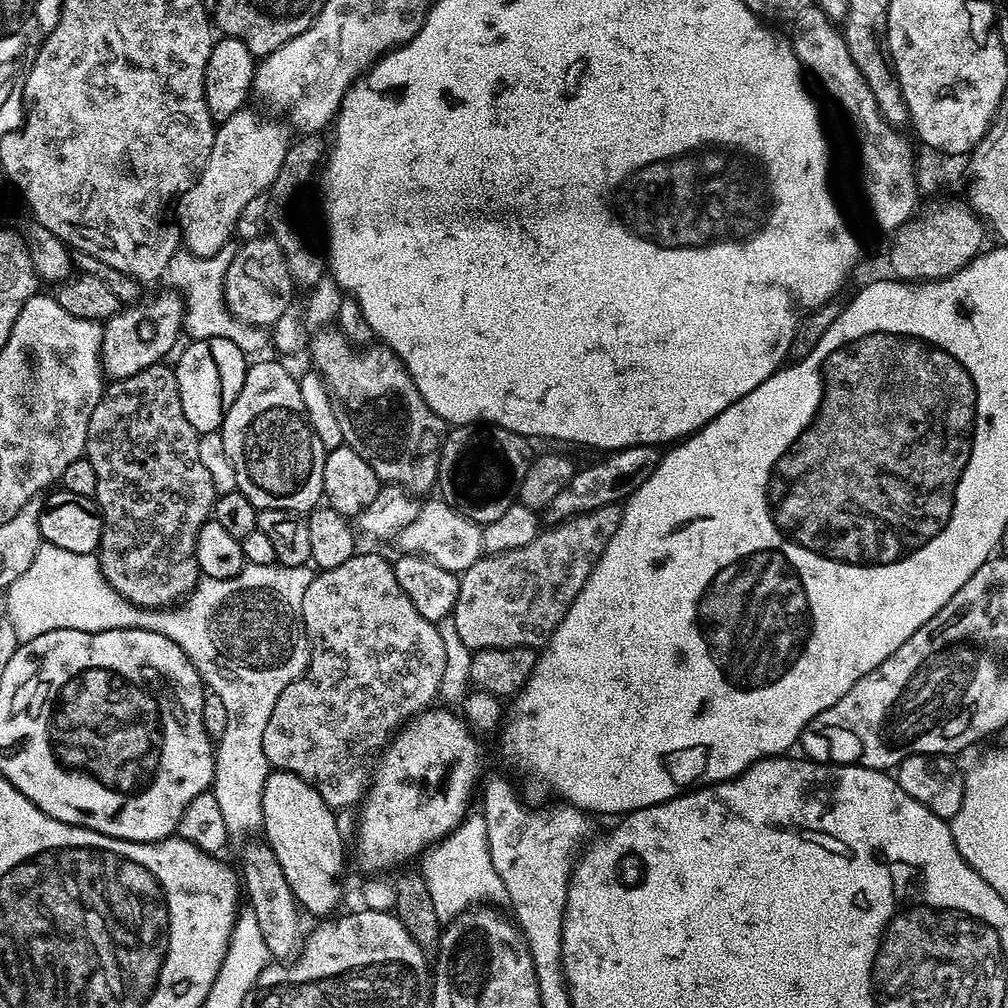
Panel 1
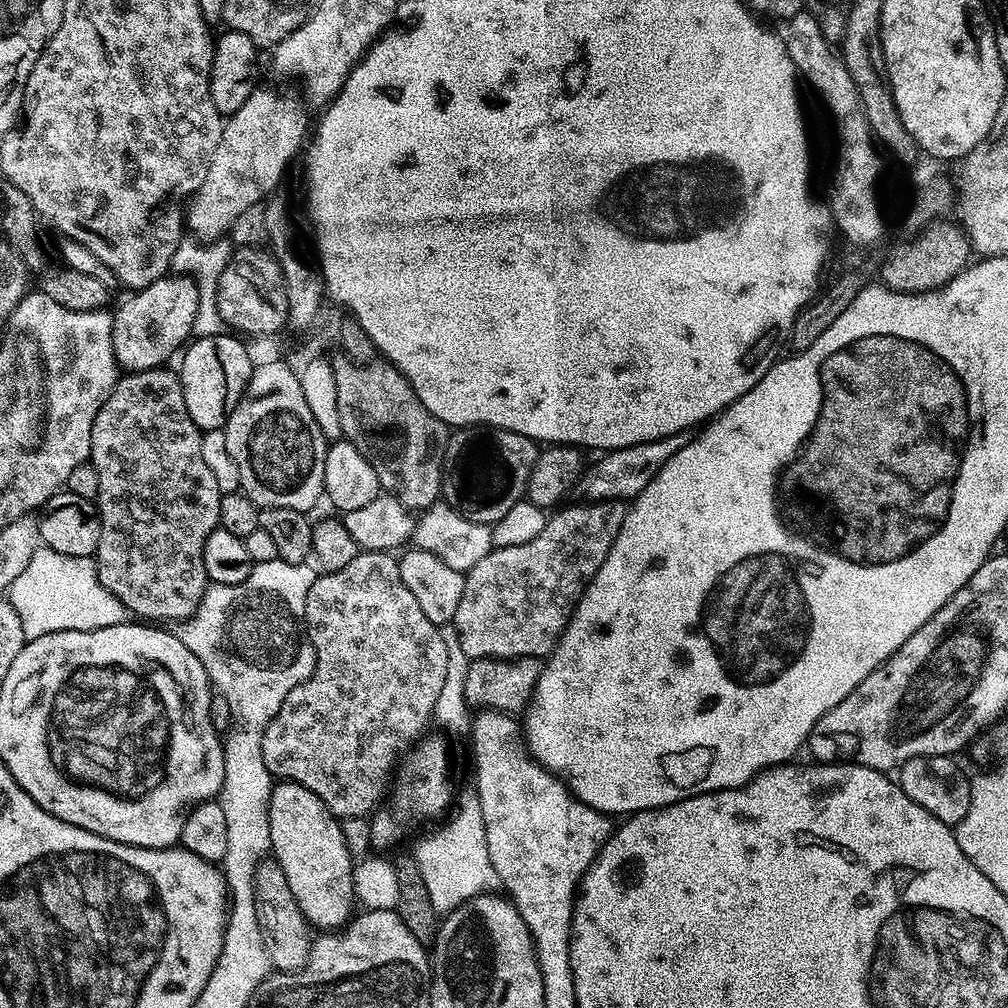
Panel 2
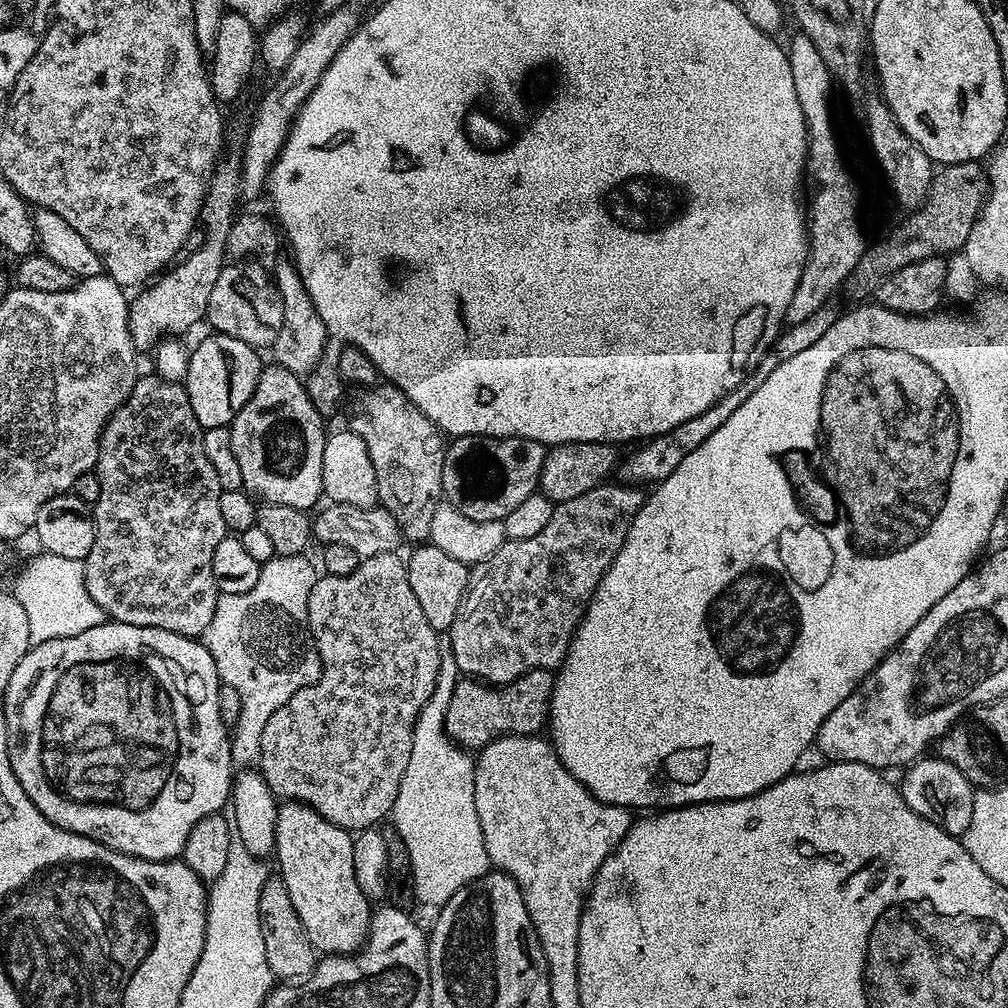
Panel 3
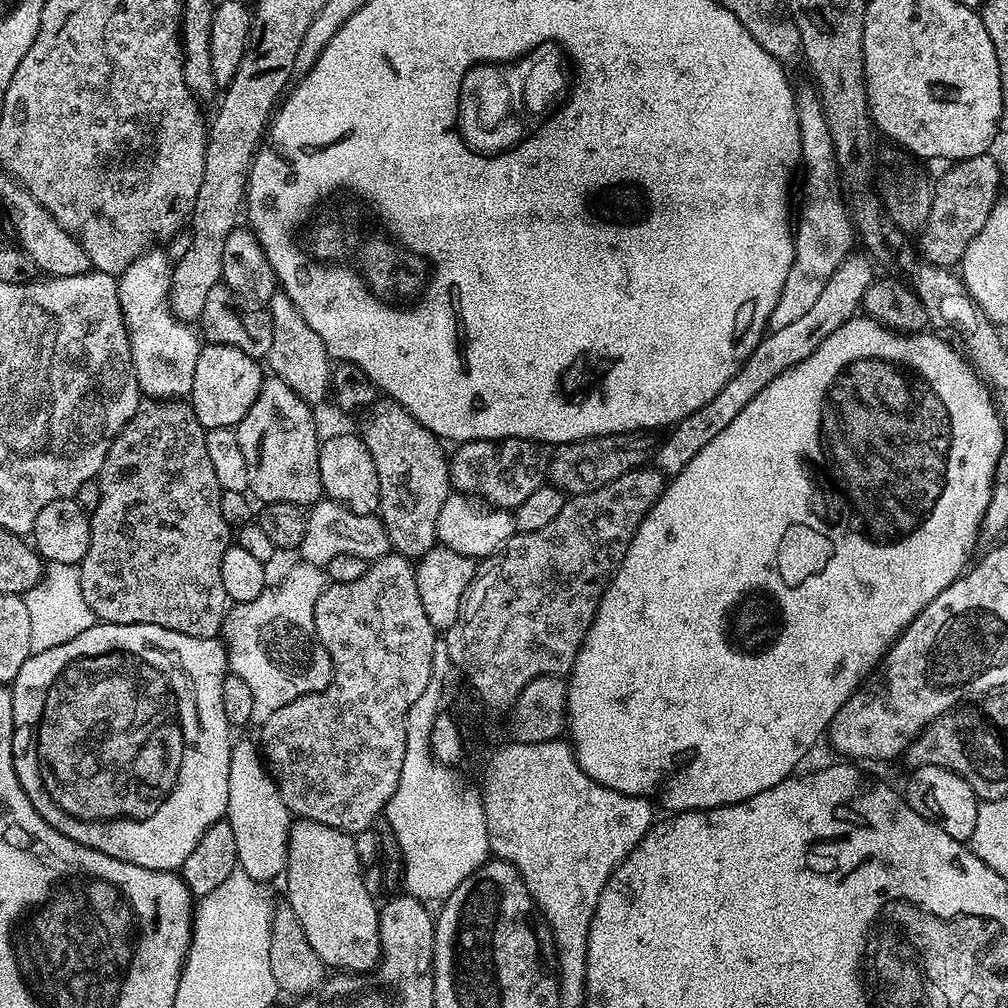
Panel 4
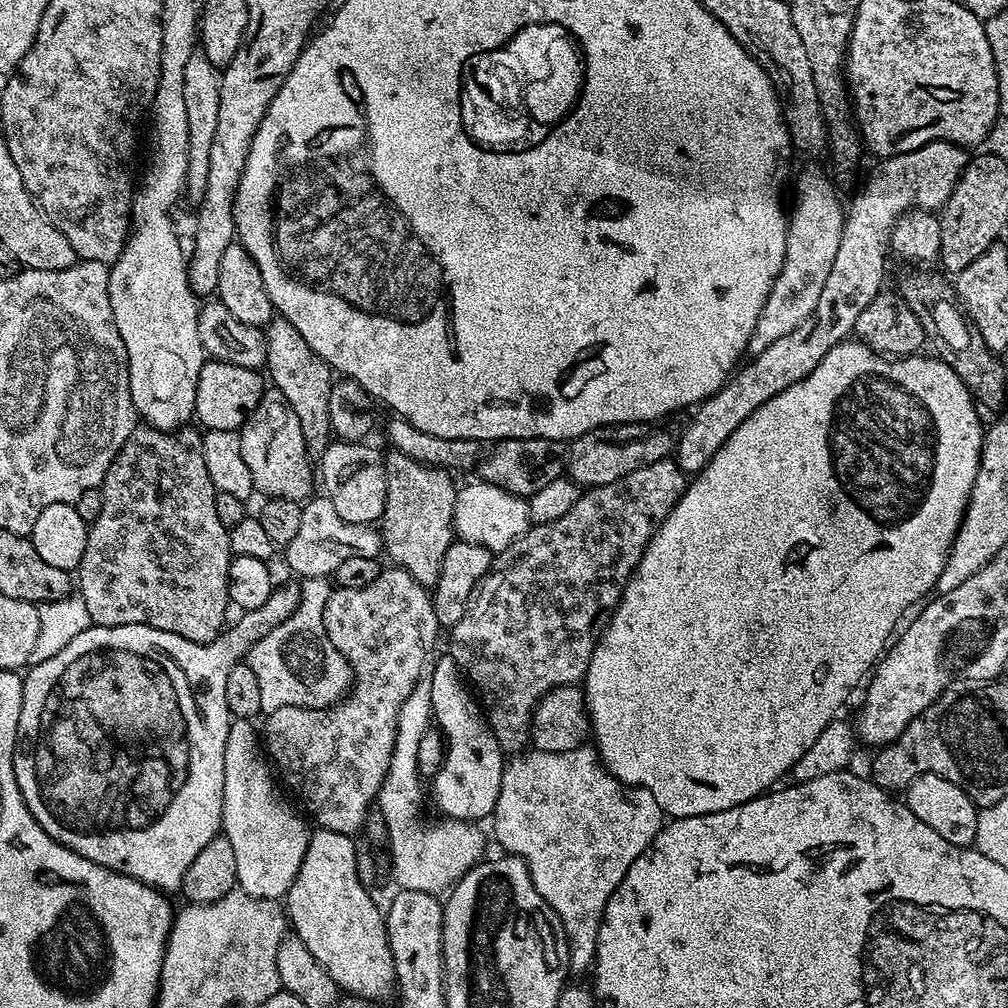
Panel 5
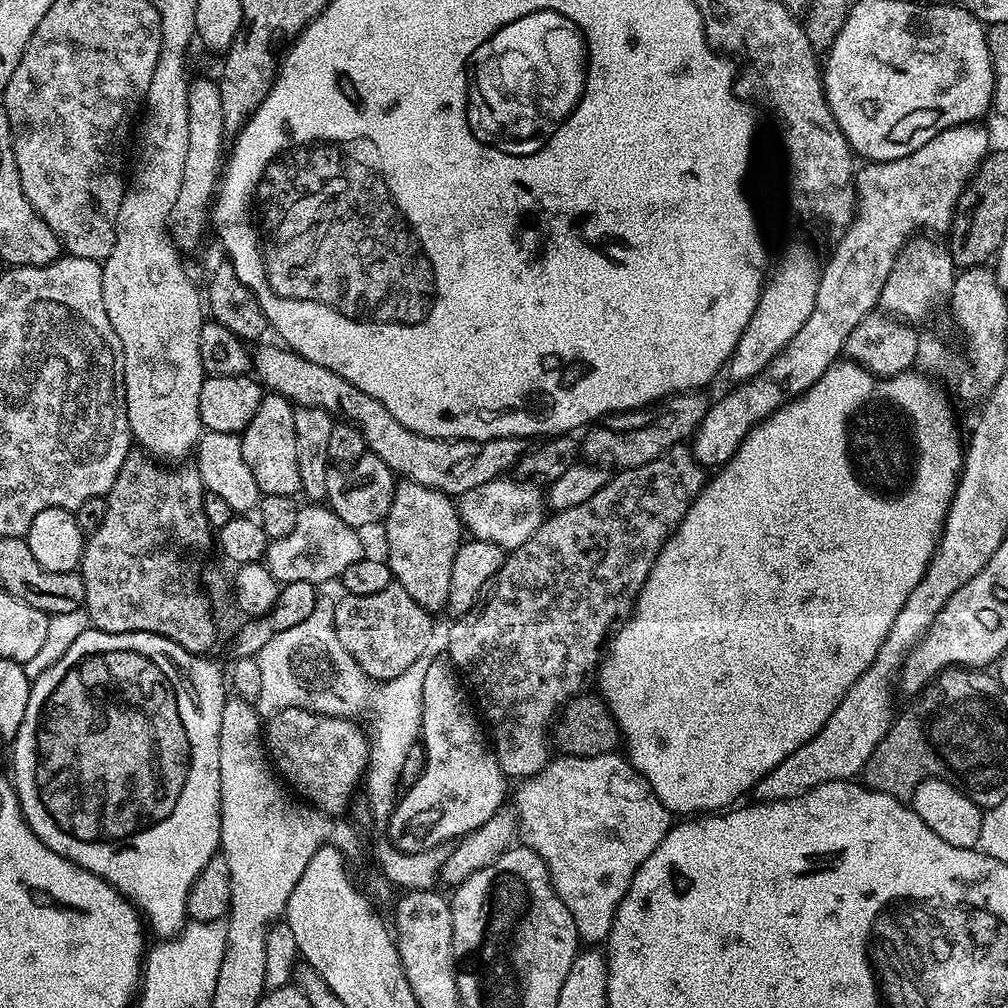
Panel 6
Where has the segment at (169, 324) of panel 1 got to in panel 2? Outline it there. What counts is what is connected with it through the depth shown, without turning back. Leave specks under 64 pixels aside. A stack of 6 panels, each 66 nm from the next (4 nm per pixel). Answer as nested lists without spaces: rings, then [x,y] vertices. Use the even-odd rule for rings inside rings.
[[[169,274],[156,279],[150,286],[131,293],[117,309],[113,311],[112,341],[114,342],[117,365],[128,372],[145,372],[148,369],[163,367],[168,358],[189,341],[193,324],[199,310],[199,288],[195,278],[190,275]]]

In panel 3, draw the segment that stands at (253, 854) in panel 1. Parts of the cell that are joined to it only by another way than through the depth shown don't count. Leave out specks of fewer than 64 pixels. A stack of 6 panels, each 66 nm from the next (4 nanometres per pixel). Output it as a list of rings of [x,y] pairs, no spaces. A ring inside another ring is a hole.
[[[270,878],[265,882],[258,910],[262,946],[266,946],[266,962],[273,977],[280,982],[299,982],[312,975],[318,963],[318,953],[302,926],[302,918],[298,918],[298,910],[294,910],[294,902],[290,902],[290,890],[286,890],[283,880]]]

